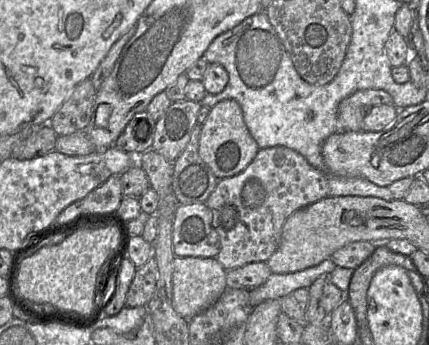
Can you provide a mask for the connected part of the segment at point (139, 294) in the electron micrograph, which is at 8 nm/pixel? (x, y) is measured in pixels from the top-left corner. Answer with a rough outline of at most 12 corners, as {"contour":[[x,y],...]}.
{"contour":[[153,256],[136,269],[125,307],[147,306],[156,288]]}

